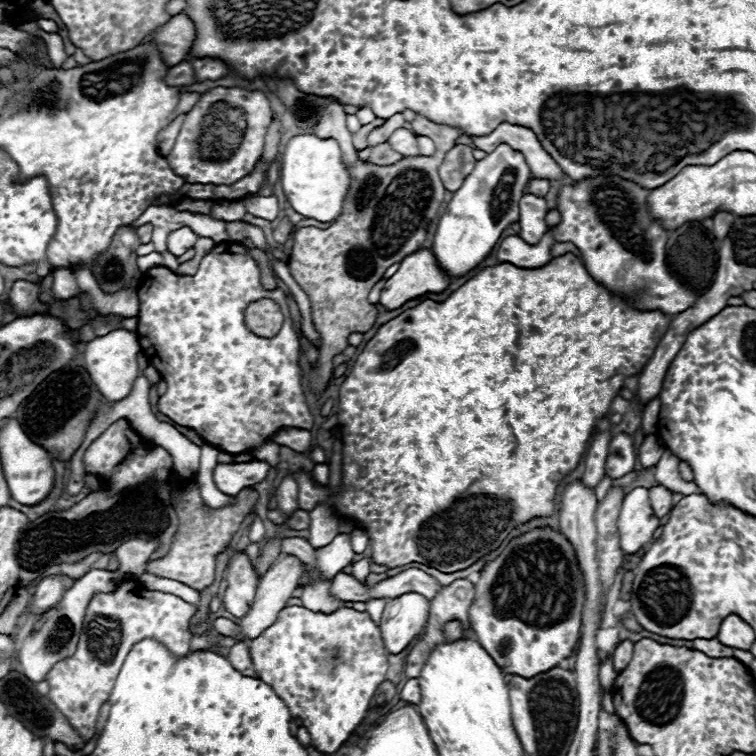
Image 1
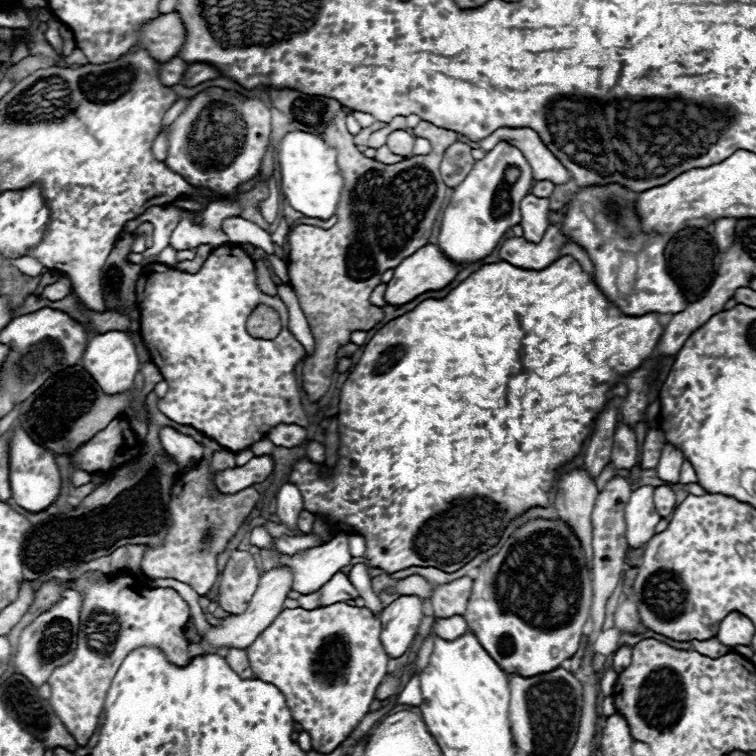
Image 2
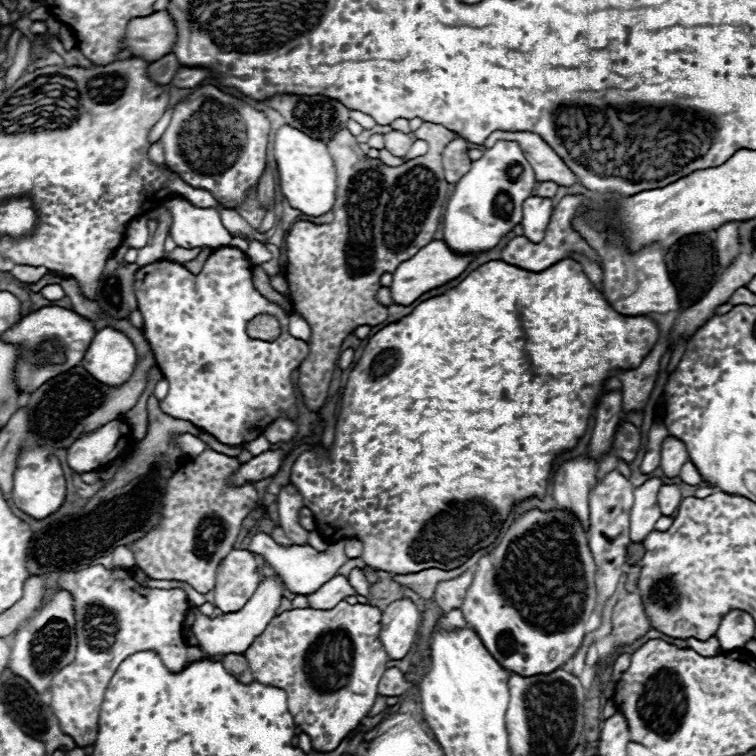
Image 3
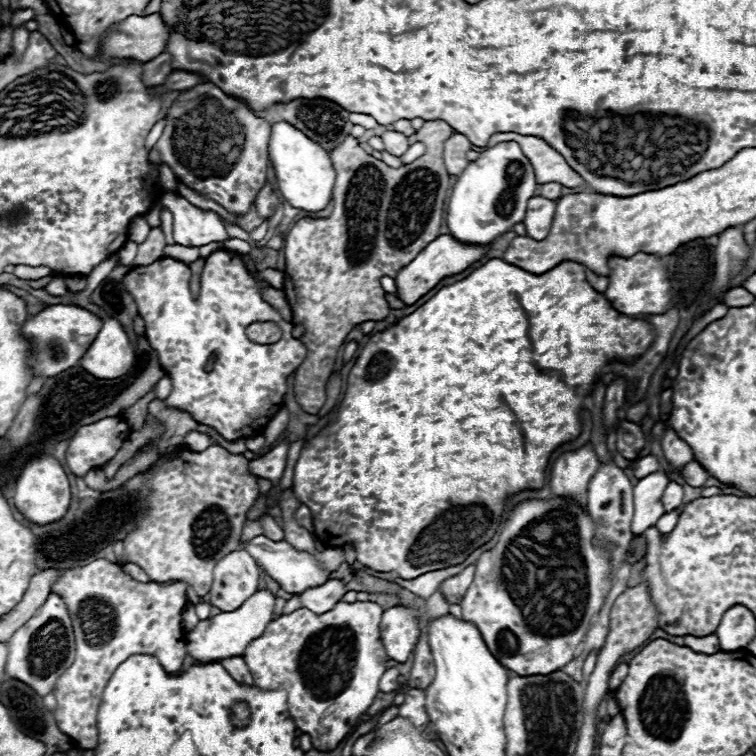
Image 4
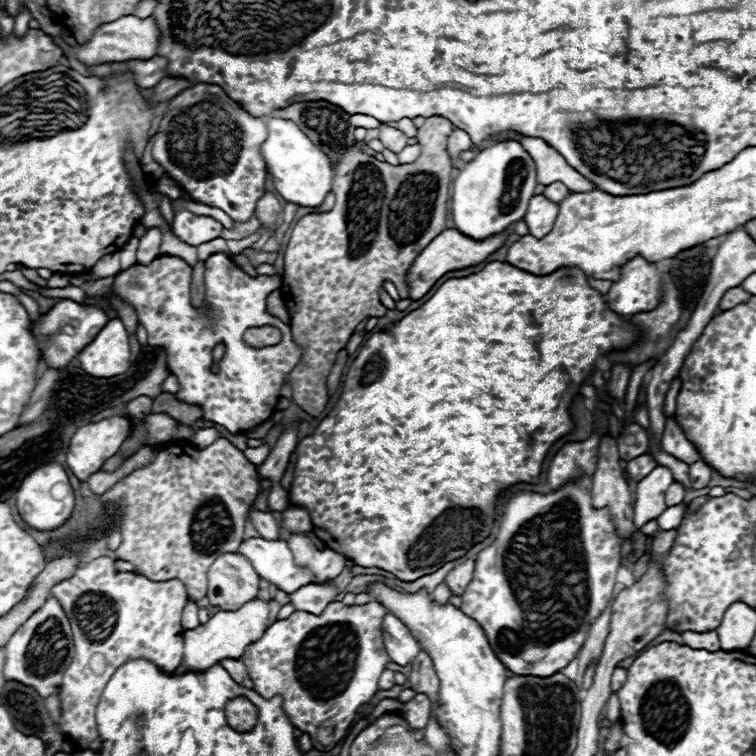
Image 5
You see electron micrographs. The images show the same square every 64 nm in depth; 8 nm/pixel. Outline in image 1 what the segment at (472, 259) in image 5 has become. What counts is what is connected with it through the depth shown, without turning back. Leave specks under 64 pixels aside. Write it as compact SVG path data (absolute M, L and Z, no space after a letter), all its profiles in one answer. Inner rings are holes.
M418 250L400 262L398 272L386 280L380 292L380 304L386 310L396 310L404 302L428 292L442 292L450 278L436 266L430 250Z

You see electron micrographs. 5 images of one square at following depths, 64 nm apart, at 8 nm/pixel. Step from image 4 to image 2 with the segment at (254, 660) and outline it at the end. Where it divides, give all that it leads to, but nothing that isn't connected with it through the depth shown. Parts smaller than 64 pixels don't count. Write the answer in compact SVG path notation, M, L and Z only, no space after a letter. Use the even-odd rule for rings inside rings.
M336 602L316 610L286 608L276 616L272 626L268 626L248 646L248 660L252 662L254 676L262 682L274 684L284 694L292 718L312 736L312 746L316 752L334 752L368 714L376 688L384 680L386 664L390 660L382 648L380 630L380 616L374 616L368 608L348 606L346 602Z

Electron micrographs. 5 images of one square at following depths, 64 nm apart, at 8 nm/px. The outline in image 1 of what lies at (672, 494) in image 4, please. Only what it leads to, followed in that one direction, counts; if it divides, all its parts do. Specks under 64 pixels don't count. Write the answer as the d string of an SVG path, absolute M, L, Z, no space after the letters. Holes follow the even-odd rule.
M654 486L648 490L650 506L658 518L664 518L672 510L672 492L668 492L664 486Z

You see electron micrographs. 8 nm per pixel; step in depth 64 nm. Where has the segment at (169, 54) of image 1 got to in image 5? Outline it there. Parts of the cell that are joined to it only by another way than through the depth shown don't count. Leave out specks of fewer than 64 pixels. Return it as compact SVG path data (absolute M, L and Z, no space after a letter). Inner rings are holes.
M124 16L116 22L108 22L100 26L92 40L86 46L76 46L78 60L84 64L102 64L102 62L122 62L122 60L148 60L156 56L160 46L160 28L156 20L150 18L136 18L136 16Z

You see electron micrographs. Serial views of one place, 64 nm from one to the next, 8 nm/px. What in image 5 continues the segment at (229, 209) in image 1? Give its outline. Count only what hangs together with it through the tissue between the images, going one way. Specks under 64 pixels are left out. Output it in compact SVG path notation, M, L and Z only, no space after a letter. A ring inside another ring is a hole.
M180 210L174 216L172 232L178 240L190 244L190 246L200 246L204 242L210 242L214 238L220 238L222 234L222 224L210 216L196 216L190 210Z

